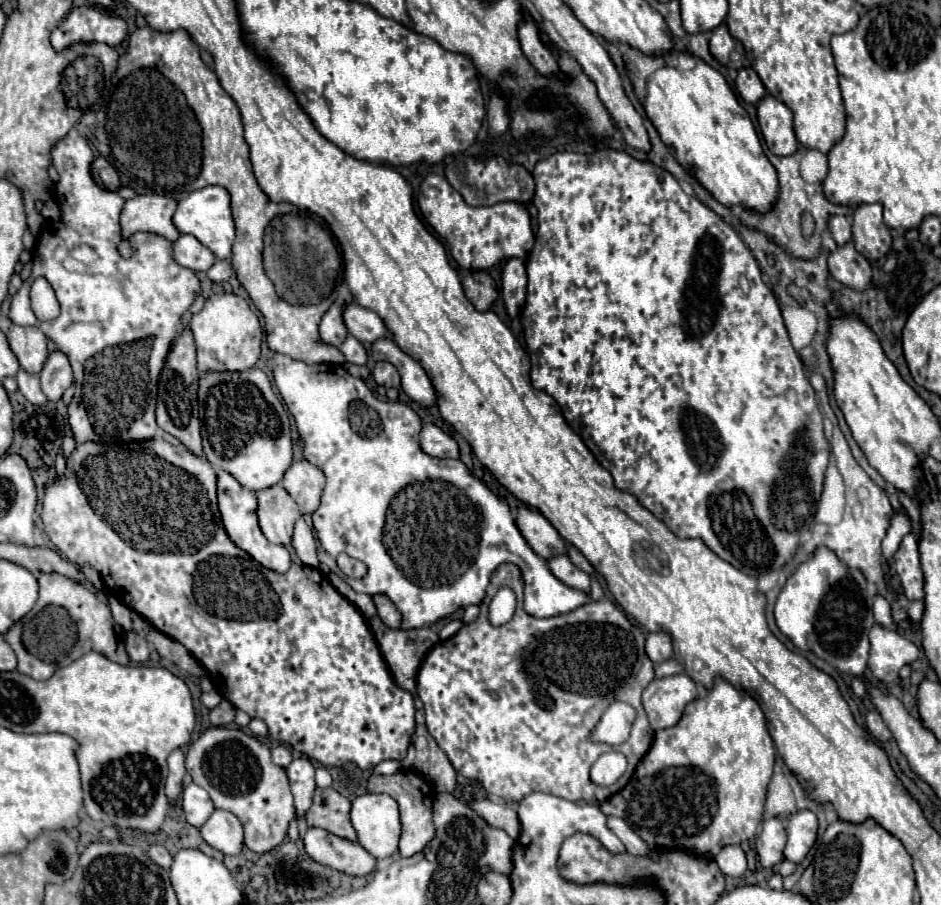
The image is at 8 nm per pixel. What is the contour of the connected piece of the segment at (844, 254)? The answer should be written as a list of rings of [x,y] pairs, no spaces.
[[[851,240],[843,246],[837,246],[837,250],[829,252],[827,266],[831,268],[831,276],[835,280],[853,290],[865,290],[871,282],[871,266],[855,250]]]

